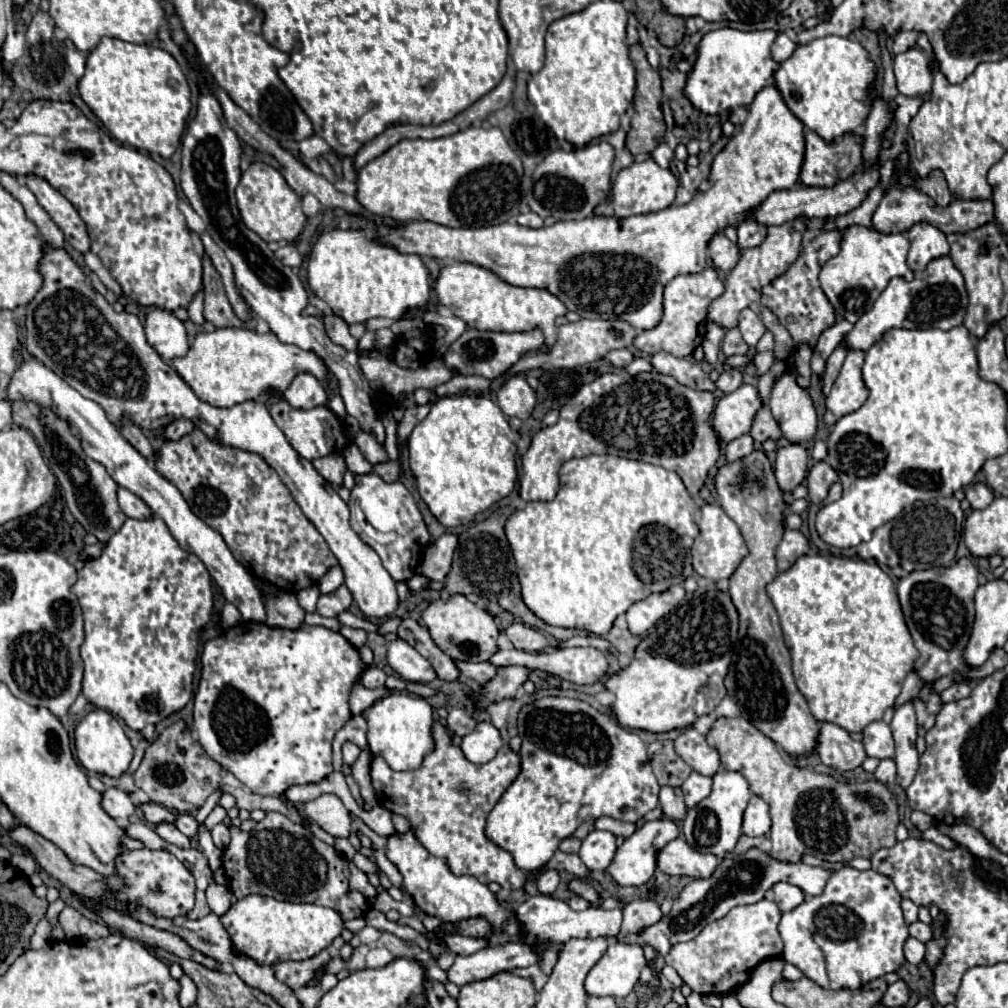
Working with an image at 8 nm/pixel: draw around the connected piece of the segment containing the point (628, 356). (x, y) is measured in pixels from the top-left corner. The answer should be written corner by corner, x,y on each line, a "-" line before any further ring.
618,349
618,351
610,351
610,353
606,355
606,359
608,359
614,367
624,369
624,367
634,359
634,355
632,355
628,349

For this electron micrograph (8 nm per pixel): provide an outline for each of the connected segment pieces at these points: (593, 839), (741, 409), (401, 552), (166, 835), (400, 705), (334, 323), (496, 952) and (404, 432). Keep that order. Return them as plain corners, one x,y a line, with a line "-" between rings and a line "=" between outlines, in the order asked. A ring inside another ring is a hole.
590,831
582,839
582,847
578,851
582,863
592,871
606,871
614,853
616,853
616,837
610,831
=
740,385
736,391
720,397
712,411
712,425
718,437
726,443
740,435
750,433
752,419
760,409
758,389
752,385
=
366,473
366,475
356,475
354,477
354,487
350,491
350,501
348,501
348,507
350,507
350,513
352,513
352,527
354,531
362,537
362,541
366,541
382,559
382,565
384,569
390,573
390,577
394,581
406,581
408,577
414,575
418,563
420,563
420,553
424,553
428,541
430,541
430,535
428,535
428,529
422,521
422,515
412,499
412,495
408,493
408,489
400,483
400,481
394,481
394,483
386,483
382,477
378,477
376,473
-
356,501
360,503
368,523
378,529
378,531
392,531
396,533
396,539
388,545
380,545
376,541
372,541
362,529
360,525
356,523
356,515
354,515
354,509
356,509
=
160,823
160,825
156,827
156,833
158,833
164,841
168,841
168,843
172,843
172,845
176,845
176,847
182,847
182,849
188,849
188,847
190,847
190,839
188,839
184,833
180,833
172,823
=
390,693
376,701
366,713
368,721
368,743
370,751
374,755
380,755
386,759
386,763
396,771
410,771
418,769
424,761
424,757
434,751
434,739
432,739
432,725
434,715
432,707
426,699
418,695
408,693
=
328,313
328,315
324,315
324,325
326,325
328,337
330,337
336,345
342,345
342,347
348,349
348,351
358,351
358,341
350,335
348,323
346,323
344,319
340,319
340,317
334,315
334,313
=
506,941
496,947
482,949
474,955
458,955
454,965
446,971
448,981
462,987
472,981
488,979
494,973
508,971
514,967
528,967
540,963
540,953
532,951
532,947
524,941
=
416,405
412,409
404,411
404,417
398,421
398,435
402,439
402,443
406,443
410,431
428,415
428,405

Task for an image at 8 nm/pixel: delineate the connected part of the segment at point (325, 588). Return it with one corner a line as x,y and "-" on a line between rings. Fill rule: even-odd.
336,565
336,567
332,567
332,569
324,575
324,579
320,579
318,589
320,589
320,593
332,593
332,591
336,591
342,583
344,583
344,573
342,573
340,565

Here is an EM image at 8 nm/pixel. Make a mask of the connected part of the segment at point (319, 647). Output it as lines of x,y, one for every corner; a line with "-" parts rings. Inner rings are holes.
240,621
238,625
226,629
222,635
216,639
210,639
204,643
202,655
200,655
202,671
200,671
200,683
194,695
194,735
198,743
206,749
206,753
218,761
224,769
228,769
232,775
236,775
250,791
258,795
272,795
278,797
282,795
288,787
292,785
308,785
308,783
320,783
324,777
332,773
332,741
338,729
344,727
344,723
352,717
348,697
354,687
354,683
360,679
364,673
366,665
360,659
358,649
338,631
330,631
326,627
310,627
310,625
300,625
298,629
280,629
280,627
268,627
264,623
248,623

